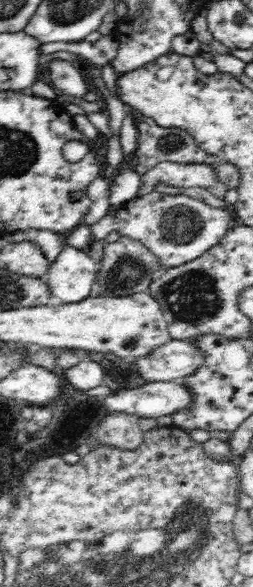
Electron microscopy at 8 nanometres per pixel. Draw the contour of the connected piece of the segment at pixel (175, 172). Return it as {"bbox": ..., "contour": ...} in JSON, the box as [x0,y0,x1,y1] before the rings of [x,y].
{"bbox":[136,162,228,200],"contour":[[[162,162],[141,175],[142,185],[136,197],[153,191],[156,181],[165,181],[174,187],[197,187],[207,189],[214,197],[224,200],[228,186],[218,181],[215,164]]]}

